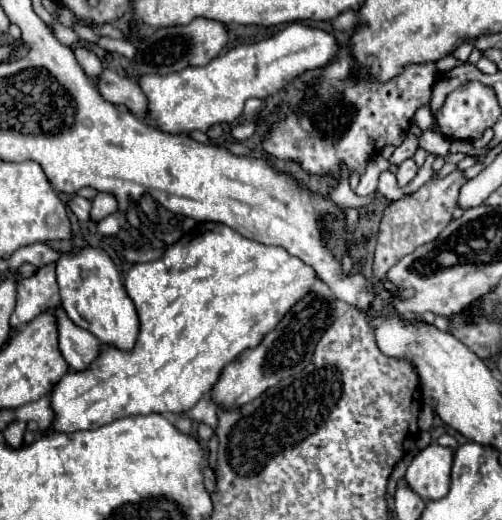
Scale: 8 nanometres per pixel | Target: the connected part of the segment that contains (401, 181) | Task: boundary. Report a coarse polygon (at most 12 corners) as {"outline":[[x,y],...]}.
{"outline":[[414,159],[400,163],[396,173],[400,187],[416,177],[418,165]]}

